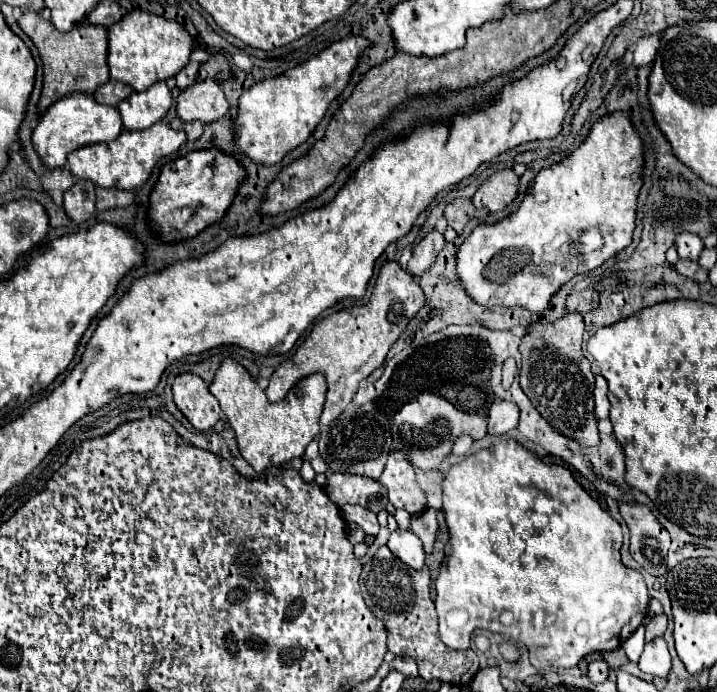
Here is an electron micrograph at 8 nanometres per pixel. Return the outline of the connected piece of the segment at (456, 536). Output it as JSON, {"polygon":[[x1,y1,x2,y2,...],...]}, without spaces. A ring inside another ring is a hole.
{"polygon":[[498,441,492,449,482,449,478,455,468,455,460,463,452,465,446,479,444,479,444,515,450,531,450,541,444,547,446,559,442,563,440,575,436,579,436,611,440,619,440,637,452,649,468,649,470,633,478,627,488,629,492,633,504,635,520,645,526,645,530,651,530,663,536,669,570,669,576,667,578,661,594,651,612,651,618,649,644,621,650,595,646,589,646,581,642,573,628,569,620,561,620,547,622,547,622,525,600,507,600,503,584,491,584,487,574,479,568,467,562,465,546,465,544,461,536,459,532,451,526,451,516,441]]}

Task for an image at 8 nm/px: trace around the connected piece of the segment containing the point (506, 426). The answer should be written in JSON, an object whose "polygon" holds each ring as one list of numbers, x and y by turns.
{"polygon":[[496,399,488,411,488,435,500,437,518,425,518,407,510,401]]}

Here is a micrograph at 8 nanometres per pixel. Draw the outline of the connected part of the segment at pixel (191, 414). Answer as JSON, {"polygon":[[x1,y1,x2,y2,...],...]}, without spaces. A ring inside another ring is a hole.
{"polygon":[[194,373,176,375,172,391,174,391,174,403,194,425,194,429,210,431,218,423,222,415,218,401,210,395,208,385,198,375]]}

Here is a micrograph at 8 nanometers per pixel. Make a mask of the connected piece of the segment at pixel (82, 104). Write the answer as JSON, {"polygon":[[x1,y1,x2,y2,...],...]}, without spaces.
{"polygon":[[70,93,68,97,62,97,60,101,56,101,56,105,50,105,44,111,40,123,32,133,32,143,42,163,48,169,56,169,66,165,66,155,70,151,92,143,112,141,118,133,122,133,122,121,120,113,116,113,116,107,100,105,92,95,86,93]]}

